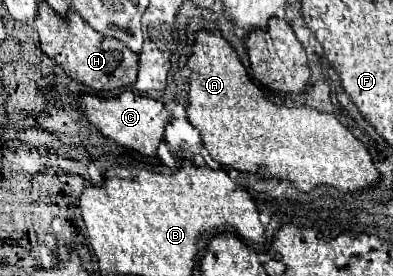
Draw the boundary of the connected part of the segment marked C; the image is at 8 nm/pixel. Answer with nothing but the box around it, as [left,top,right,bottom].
[78,90,170,156]

